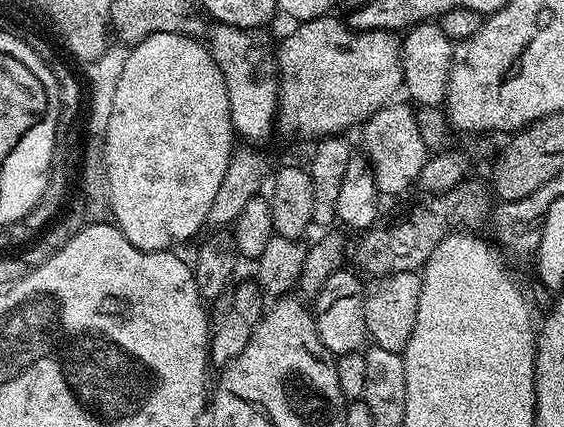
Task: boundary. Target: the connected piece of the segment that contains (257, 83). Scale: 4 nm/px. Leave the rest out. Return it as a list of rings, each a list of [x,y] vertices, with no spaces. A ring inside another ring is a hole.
[[[223,21],[215,22],[207,37],[207,45],[211,52],[215,64],[218,66],[219,73],[222,75],[223,86],[227,94],[228,119],[232,129],[239,136],[247,136],[251,139],[270,135],[276,117],[276,104],[278,102],[278,91],[276,81],[271,77],[259,76],[267,66],[267,56],[256,40],[256,37],[241,33],[233,26],[229,26]]]

